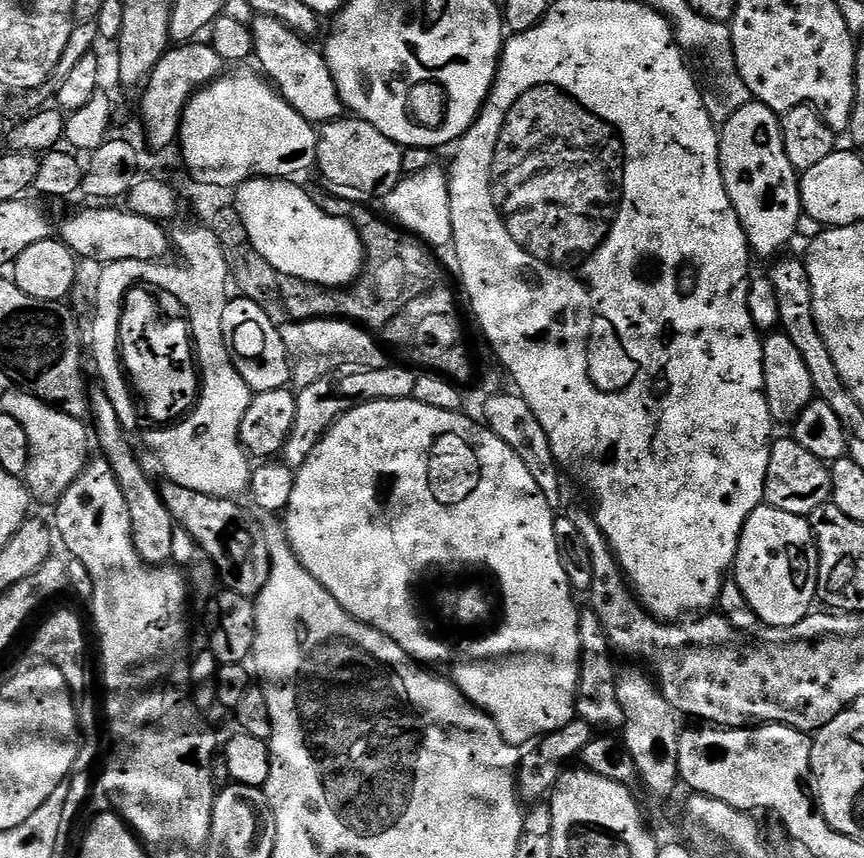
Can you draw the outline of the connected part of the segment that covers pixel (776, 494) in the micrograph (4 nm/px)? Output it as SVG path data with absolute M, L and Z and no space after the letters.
M791 438L773 439L770 450L770 466L766 466L763 503L772 508L786 510L786 514L807 518L818 506L832 499L832 470L825 461L814 458L810 450L798 446Z

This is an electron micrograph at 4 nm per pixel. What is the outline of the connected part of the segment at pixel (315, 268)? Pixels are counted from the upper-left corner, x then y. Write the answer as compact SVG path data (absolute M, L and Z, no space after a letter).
M257 178L235 189L234 206L254 242L254 250L281 276L327 288L353 284L364 270L364 247L349 219L332 217L314 206L304 186L288 178Z

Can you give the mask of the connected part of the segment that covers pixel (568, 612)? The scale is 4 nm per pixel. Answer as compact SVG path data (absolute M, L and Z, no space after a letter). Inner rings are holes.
M379 400L378 402L366 402L354 410L350 410L329 432L320 439L318 446L312 448L310 458L301 468L295 469L296 481L294 491L290 493L290 502L283 517L286 539L291 545L302 566L310 570L314 578L329 594L358 622L378 630L389 636L406 654L413 660L420 656L448 656L453 652L456 656L516 656L516 660L508 660L508 668L500 668L500 672L476 672L484 684L476 684L476 688L468 688L464 684L461 694L470 701L475 708L481 708L483 712L496 723L502 738L506 738L508 744L517 746L527 745L529 742L539 741L552 732L562 730L571 720L577 719L576 714L576 687L580 681L580 639L578 638L578 626L580 625L581 609L576 608L572 584L564 569L564 563L560 557L558 538L554 534L556 516L546 502L546 494L538 490L538 482L534 482L530 470L526 470L526 462L498 438L479 419L471 420L464 416L463 411L451 412L450 410L434 410L434 406L422 406L417 400ZM447 564L477 564L477 566L490 566L497 578L501 579L504 592L508 596L508 624L502 624L500 628L489 631L481 640L476 640L467 646L453 647L436 636L431 636L424 629L416 608L412 605L412 583L423 574L427 568L444 568Z

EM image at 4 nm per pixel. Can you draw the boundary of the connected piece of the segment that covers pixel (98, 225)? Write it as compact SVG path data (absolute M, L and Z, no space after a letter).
M96 206L100 208L84 208L81 212L76 212L64 225L59 225L58 236L64 241L64 245L75 252L77 257L88 260L97 260L97 265L113 264L114 262L122 262L123 260L154 260L157 262L163 261L164 256L170 252L170 236L166 231L165 225L159 220L151 220L145 216L139 216L127 210L114 208L116 206Z

